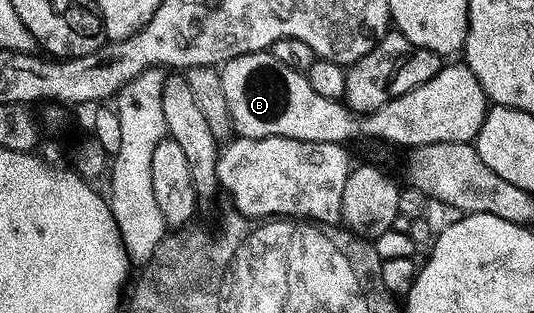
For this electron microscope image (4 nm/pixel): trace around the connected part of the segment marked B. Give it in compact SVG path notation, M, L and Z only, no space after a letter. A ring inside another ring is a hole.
M269 53L244 54L223 64L220 69L224 99L228 99L228 111L232 115L234 132L239 137L287 137L301 141L337 141L347 143L357 135L358 129L366 137L383 137L394 145L427 145L428 143L467 143L477 138L480 127L486 118L488 98L484 87L465 63L458 65L443 64L442 70L428 83L416 87L399 97L391 96L390 102L371 113L359 114L351 111L342 101L324 99L324 95L316 95L312 91L312 83L308 83L305 73L296 71L292 67L284 67L280 59Z

